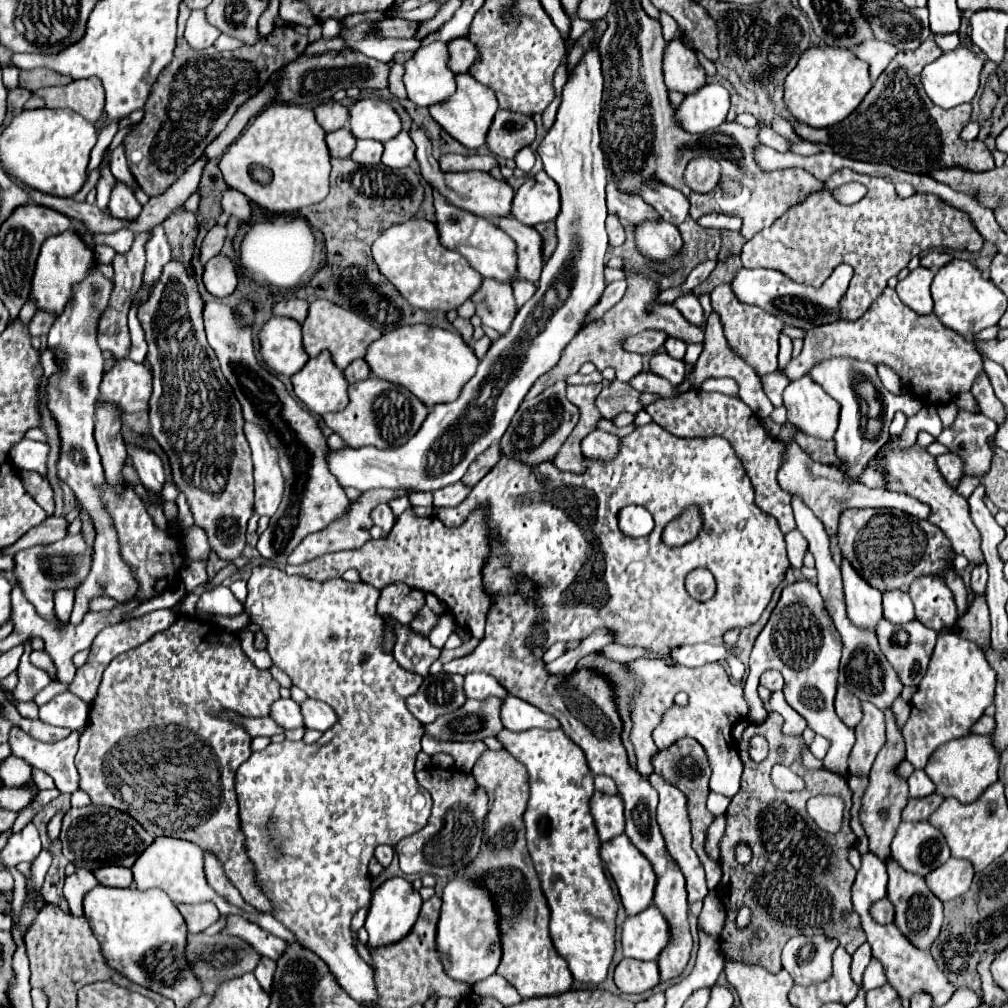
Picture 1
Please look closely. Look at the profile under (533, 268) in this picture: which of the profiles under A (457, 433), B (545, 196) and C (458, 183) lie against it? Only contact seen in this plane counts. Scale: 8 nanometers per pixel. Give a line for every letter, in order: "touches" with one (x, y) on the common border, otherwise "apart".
A: touches (541, 271)
B: touches (523, 222)
C: touches (502, 217)

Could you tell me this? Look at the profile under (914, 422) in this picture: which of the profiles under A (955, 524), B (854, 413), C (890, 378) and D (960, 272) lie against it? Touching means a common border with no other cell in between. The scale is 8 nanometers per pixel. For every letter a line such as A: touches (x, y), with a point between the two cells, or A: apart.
A: touches (904, 448)
B: touches (917, 411)
C: apart
D: apart

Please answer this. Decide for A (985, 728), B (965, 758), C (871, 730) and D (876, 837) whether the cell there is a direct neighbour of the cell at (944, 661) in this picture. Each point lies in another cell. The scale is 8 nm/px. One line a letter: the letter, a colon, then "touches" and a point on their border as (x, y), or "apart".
A: touches (975, 722)
B: touches (943, 745)
C: apart
D: touches (904, 743)

